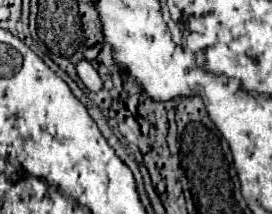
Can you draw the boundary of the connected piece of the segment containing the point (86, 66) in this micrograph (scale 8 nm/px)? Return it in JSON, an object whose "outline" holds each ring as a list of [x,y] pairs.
{"outline":[[[88,60],[78,62],[78,64],[76,64],[76,72],[78,72],[78,76],[82,78],[82,82],[86,84],[88,90],[92,90],[92,92],[102,90],[102,86],[104,86],[104,84],[102,84],[102,78],[98,76],[96,68],[92,68],[92,64],[90,64]]]}

